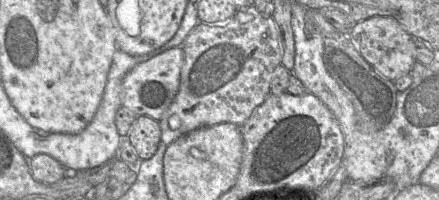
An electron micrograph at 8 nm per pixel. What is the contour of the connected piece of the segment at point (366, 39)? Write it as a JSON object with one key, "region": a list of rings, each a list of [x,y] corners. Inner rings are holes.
{"region":[[[372,16],[354,23],[350,34],[362,57],[383,77],[394,81],[404,74],[410,74],[416,61],[414,37],[395,19]]]}

